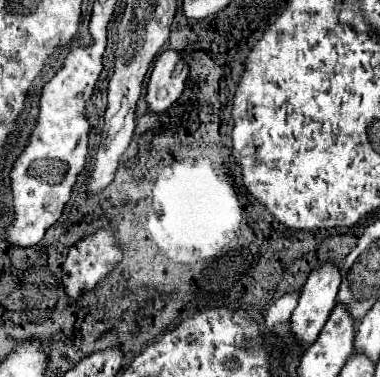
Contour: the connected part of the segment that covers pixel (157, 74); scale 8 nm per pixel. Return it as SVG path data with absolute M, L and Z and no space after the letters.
M163 51L151 71L147 83L147 107L151 113L167 111L183 93L185 79L189 75L189 67L181 59L177 51Z

